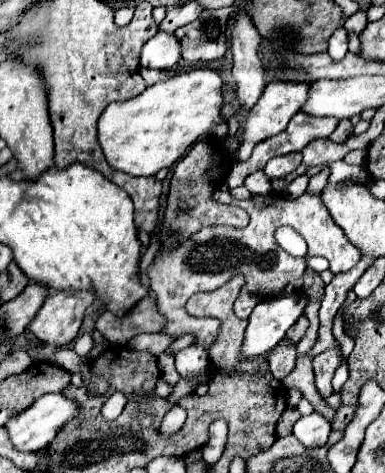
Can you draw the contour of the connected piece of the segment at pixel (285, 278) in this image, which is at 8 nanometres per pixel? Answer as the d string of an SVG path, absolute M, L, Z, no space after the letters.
M217 189L213 193L213 199L245 209L251 215L249 225L245 229L235 229L227 225L203 227L197 233L193 233L189 239L185 239L179 247L167 249L165 253L157 255L147 271L151 279L151 291L157 297L159 311L167 317L167 325L163 331L175 337L179 337L181 333L193 333L197 345L203 345L205 349L213 345L219 331L219 319L189 317L185 311L185 303L191 295L199 291L213 291L225 285L231 279L231 275L243 275L247 279L247 283L243 285L233 305L235 315L241 319L247 319L249 313L253 311L253 305L257 305L259 301L287 295L293 281L297 281L297 287L293 287L293 293L299 293L307 265L303 257L293 257L275 243L275 229L279 225L291 225L297 233L301 233L301 237L307 241L307 247L309 247L307 255L327 257L327 261L331 263L331 269L351 269L359 259L357 247L345 237L339 225L331 219L319 193L305 191L297 199L287 199L281 193L269 193L269 195L251 195L249 199L239 201L239 199L233 199L227 191Z

